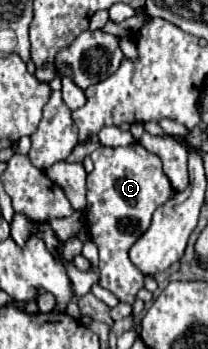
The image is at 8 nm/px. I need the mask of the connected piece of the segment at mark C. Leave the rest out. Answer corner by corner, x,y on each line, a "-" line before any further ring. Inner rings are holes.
133,143
127,147
105,147
99,145
93,153
93,171
87,175
87,209
85,209
85,223
87,231
91,235
91,241
99,249
99,285
107,291
111,291
119,301
133,303
137,299
137,293
144,287
144,274
129,261
129,249
131,245
149,229
153,211
163,205
167,199
173,197
173,187
167,179
167,175
161,169
161,159
155,153
149,153
143,145

